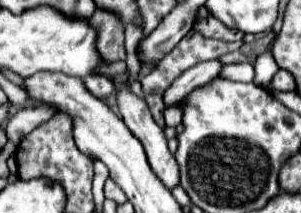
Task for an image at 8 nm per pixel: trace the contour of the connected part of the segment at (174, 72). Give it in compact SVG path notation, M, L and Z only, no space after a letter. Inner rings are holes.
M194 29L156 65L156 69L152 71L152 73L148 73L140 83L142 83L142 93L144 93L144 99L146 99L146 103L148 103L148 107L150 107L150 111L152 111L152 115L154 115L154 121L164 129L166 125L164 125L164 89L168 89L170 87L170 83L174 83L188 67L194 67L196 63L200 63L200 61L208 61L208 59L216 59L216 57L222 57L224 53L228 53L228 51L234 51L234 49L238 49L240 45L243 45L244 41L236 41L236 43L224 43L224 41L214 41L214 39L204 39L200 33L196 33Z

